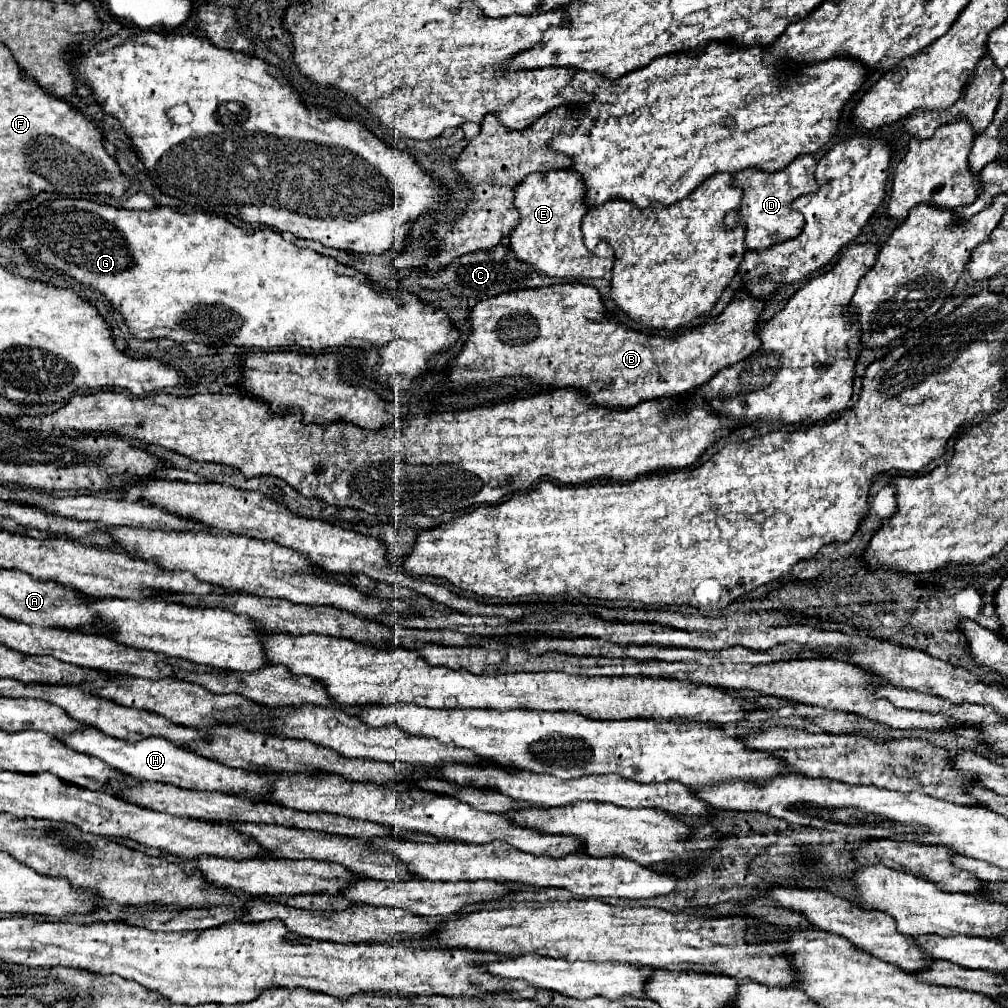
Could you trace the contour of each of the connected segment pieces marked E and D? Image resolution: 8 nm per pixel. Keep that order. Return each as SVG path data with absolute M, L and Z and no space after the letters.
M570 169L532 173L518 187L514 205L522 219L510 233L510 249L518 259L532 265L548 277L560 279L594 279L610 275L614 265L614 249L608 243L600 243L594 251L588 251L582 241L580 223L588 213L584 205L584 181L570 173Z
M800 155L786 169L780 169L780 173L760 173L758 169L744 169L744 173L736 173L734 183L744 191L744 201L736 213L732 211L726 215L726 225L730 227L734 221L744 221L746 245L754 251L768 249L780 241L798 237L804 227L804 217L792 209L792 201L800 195L816 193L818 183L812 175L814 171L816 159L812 155Z

